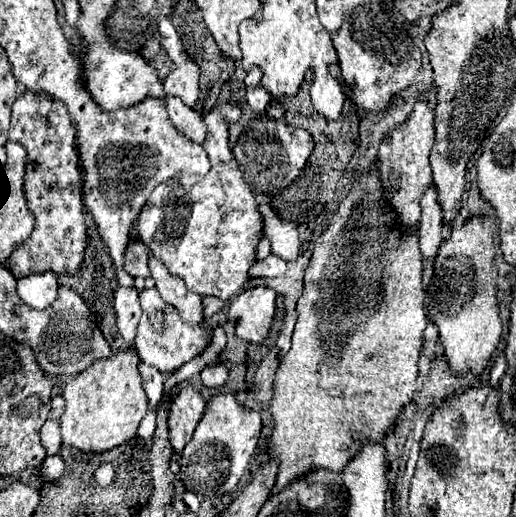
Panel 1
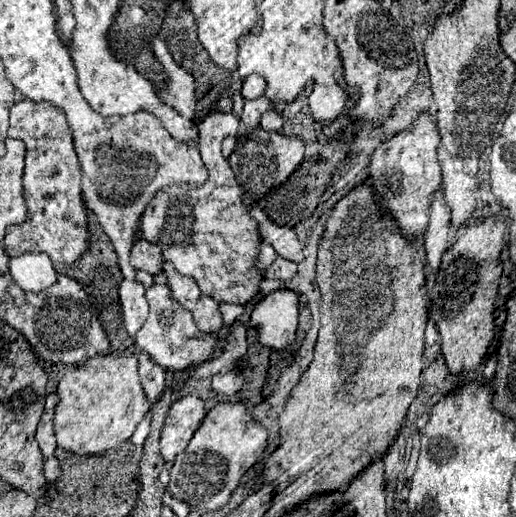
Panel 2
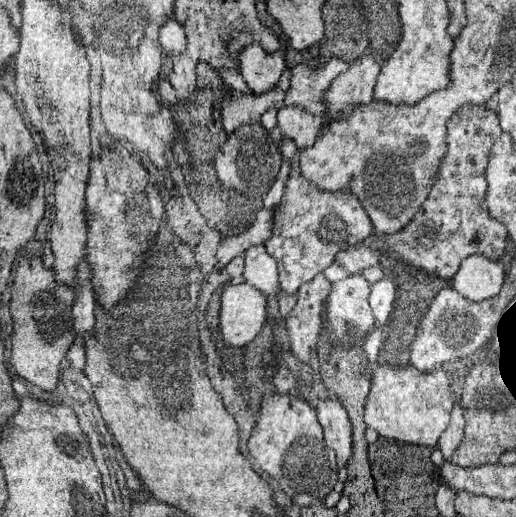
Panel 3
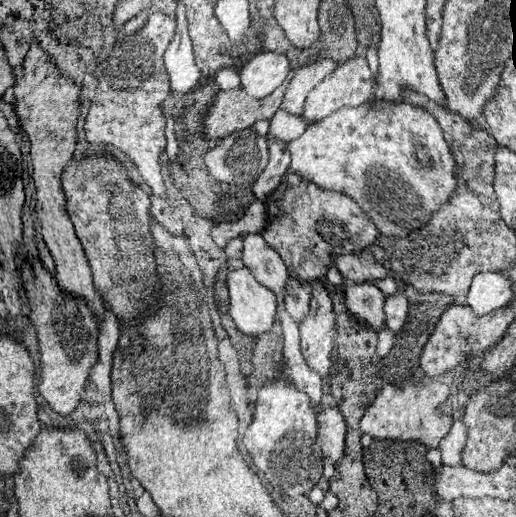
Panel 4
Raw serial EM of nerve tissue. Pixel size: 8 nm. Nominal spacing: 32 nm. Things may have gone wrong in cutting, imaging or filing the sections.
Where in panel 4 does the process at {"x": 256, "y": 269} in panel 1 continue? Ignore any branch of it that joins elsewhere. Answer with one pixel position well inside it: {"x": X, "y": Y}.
{"x": 235, "y": 249}

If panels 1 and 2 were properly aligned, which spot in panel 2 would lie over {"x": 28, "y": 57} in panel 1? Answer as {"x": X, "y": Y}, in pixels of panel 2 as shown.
{"x": 26, "y": 65}

